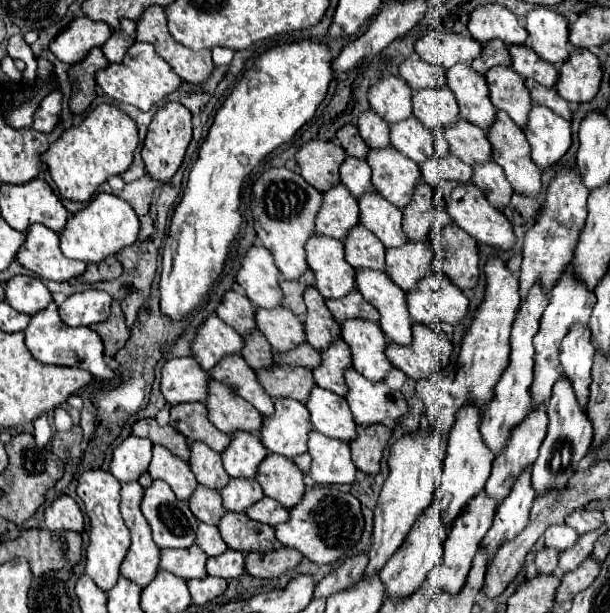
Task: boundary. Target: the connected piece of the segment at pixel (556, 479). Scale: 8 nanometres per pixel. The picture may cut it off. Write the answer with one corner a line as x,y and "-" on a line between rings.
565,373
553,385
553,395
547,403
547,415
549,415
549,431
539,449
539,457
535,459
535,463
531,467
533,487
535,487
537,495
545,495
547,489
563,487
567,483
567,479
575,473
577,463
587,455
591,441
593,441
593,425
589,421
587,413
581,409
577,395
573,391
573,385

